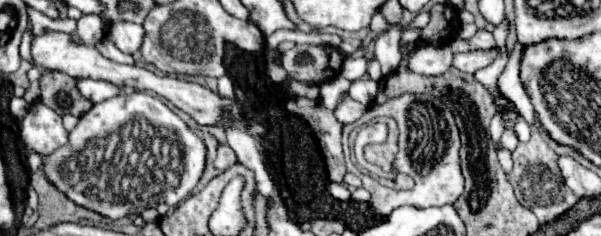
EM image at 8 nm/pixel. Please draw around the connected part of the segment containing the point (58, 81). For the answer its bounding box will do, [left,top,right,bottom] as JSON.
[40,72,92,116]

